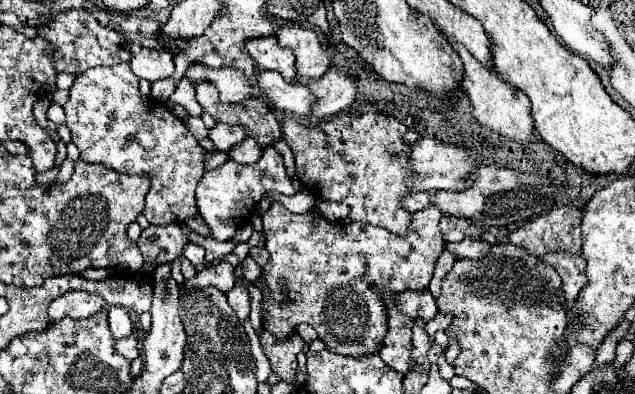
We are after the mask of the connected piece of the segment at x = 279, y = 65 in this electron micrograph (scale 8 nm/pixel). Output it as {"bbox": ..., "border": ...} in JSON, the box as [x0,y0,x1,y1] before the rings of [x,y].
{"bbox":[247,35,297,81],"border":[[[275,35],[269,37],[257,37],[247,41],[247,51],[255,59],[259,69],[271,69],[283,75],[285,81],[295,81],[297,69],[295,69],[295,57],[291,49],[283,49],[277,43]]]}

